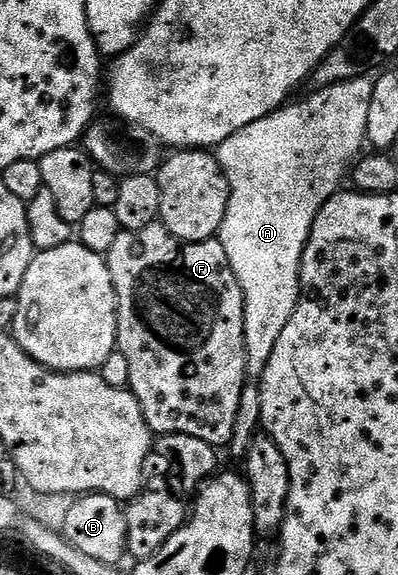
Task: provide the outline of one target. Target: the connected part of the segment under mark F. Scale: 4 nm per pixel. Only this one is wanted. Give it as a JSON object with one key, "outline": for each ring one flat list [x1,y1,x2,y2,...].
{"outline":[[160,223,149,225,147,229,132,231,127,229,112,243,112,251,105,254,106,266,112,275,112,283,118,300,118,343,117,352,128,359,128,375,131,393,140,403,144,419,154,435,192,435,192,439,204,439,204,443,215,447,229,446,236,424,236,413,240,408,240,395,248,380,246,371,246,348,244,347,244,295,224,247,216,239,186,243,175,237]]}

